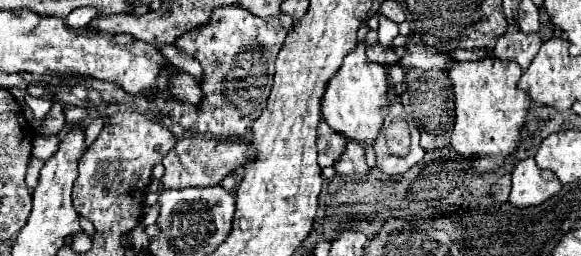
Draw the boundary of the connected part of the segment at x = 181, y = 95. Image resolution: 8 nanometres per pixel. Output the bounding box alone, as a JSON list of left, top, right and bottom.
[167,73,201,103]

